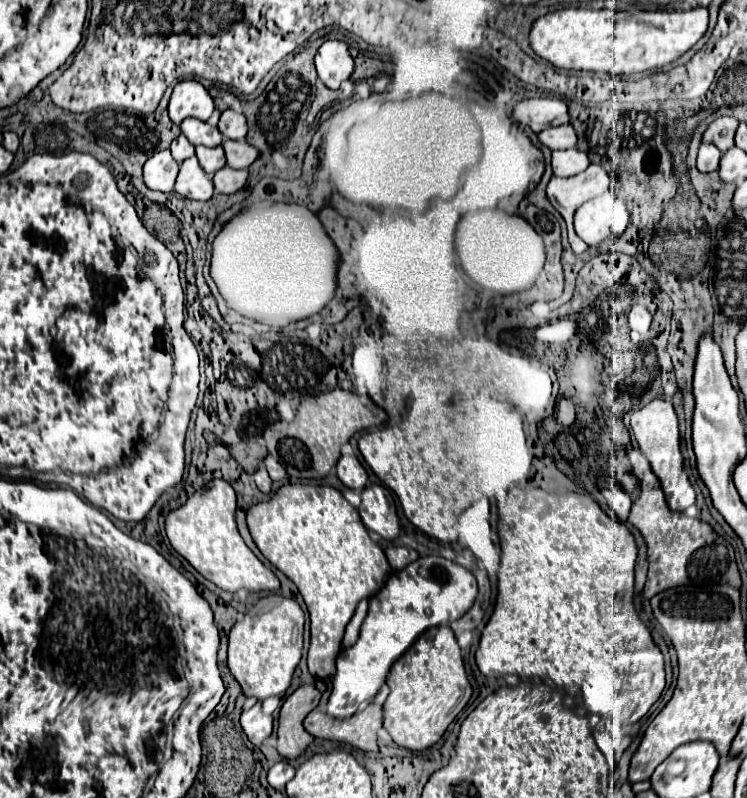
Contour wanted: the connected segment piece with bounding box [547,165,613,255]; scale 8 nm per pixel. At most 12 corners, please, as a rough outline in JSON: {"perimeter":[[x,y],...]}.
{"perimeter":[[589,165],[573,177],[551,177],[547,199],[565,219],[577,255],[587,245],[573,229],[583,201],[611,191],[611,175]]}

